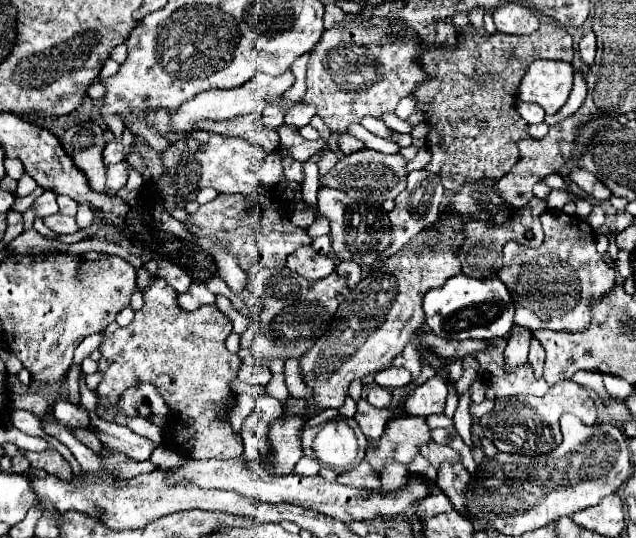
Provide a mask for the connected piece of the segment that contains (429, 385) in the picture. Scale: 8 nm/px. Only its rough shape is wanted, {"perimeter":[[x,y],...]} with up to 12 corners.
{"perimeter":[[428,379],[406,399],[406,415],[444,411],[448,385]]}

